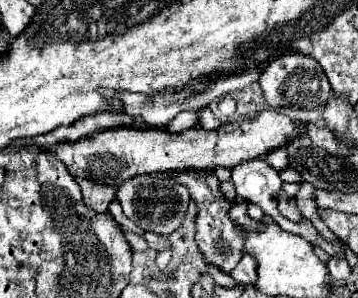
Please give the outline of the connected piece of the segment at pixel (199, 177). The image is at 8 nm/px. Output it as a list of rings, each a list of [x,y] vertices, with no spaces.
[[[210,168],[206,170],[190,170],[190,172],[178,172],[178,176],[170,178],[172,182],[182,182],[182,186],[186,186],[190,190],[190,196],[196,204],[196,218],[194,218],[194,226],[196,226],[196,242],[198,248],[202,252],[202,256],[206,258],[206,262],[216,264],[218,268],[222,268],[226,274],[240,262],[242,258],[242,244],[244,244],[244,234],[242,230],[238,230],[238,226],[234,226],[228,218],[228,210],[230,204],[226,202],[226,198],[222,196],[220,188],[218,188],[218,178],[214,176],[214,172]]]

